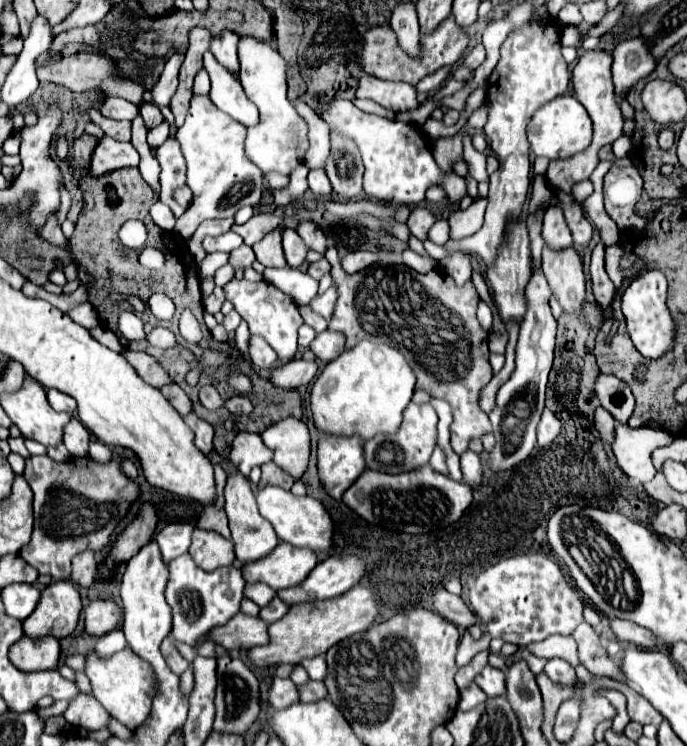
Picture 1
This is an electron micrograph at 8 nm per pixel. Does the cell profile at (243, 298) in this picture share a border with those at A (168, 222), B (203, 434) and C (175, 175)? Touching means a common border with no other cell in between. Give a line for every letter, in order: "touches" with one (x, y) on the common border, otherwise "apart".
A: apart
B: apart
C: apart

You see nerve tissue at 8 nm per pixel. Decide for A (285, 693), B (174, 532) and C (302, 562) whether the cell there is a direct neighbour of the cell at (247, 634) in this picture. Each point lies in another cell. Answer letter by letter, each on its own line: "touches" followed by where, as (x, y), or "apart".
A: apart
B: apart
C: apart

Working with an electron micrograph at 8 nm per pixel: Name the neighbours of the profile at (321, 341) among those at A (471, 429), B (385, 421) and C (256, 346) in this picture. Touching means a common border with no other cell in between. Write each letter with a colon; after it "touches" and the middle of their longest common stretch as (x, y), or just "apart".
A: touches (341, 334)
B: touches (337, 357)
C: apart

